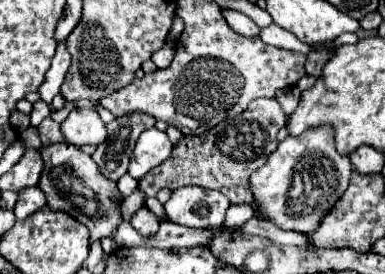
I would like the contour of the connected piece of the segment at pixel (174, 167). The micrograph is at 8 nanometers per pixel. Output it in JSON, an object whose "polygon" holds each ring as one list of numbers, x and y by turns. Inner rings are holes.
{"polygon":[[258,98,250,106,234,116,226,118,202,136,186,136,178,146,174,146,172,156,158,168,152,168,142,180,140,188,146,196,156,196,160,188,182,188,182,186,202,186,222,192,232,204,252,204,252,194,248,178,258,170,278,146,276,134,286,124,286,114,274,98]]}

